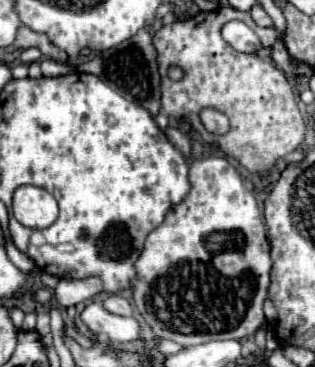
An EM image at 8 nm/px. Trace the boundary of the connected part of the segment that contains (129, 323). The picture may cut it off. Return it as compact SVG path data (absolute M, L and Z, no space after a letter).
M88 303L80 313L84 325L94 331L98 337L106 337L110 341L136 341L138 323L132 317L118 317L108 313L100 303Z

